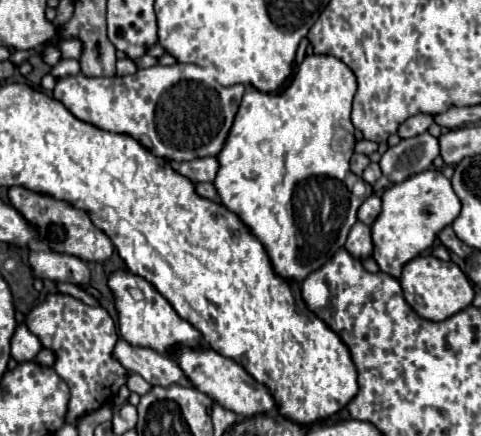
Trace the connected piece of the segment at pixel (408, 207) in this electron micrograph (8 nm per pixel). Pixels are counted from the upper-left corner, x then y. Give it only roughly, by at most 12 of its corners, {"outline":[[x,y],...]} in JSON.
{"outline":[[439,170],[383,192],[373,260],[393,278],[453,224],[461,202]]}

